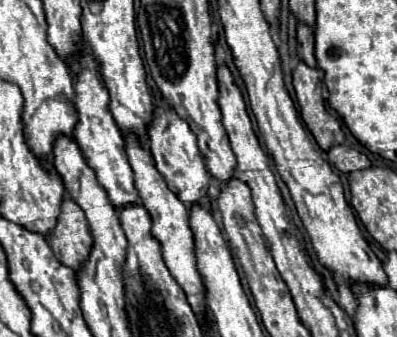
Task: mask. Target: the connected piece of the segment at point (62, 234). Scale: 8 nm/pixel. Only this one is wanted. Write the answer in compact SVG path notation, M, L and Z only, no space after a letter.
M69 197L63 199L61 215L57 219L53 233L49 235L49 245L55 257L71 269L81 269L81 265L89 259L93 237L85 213Z

